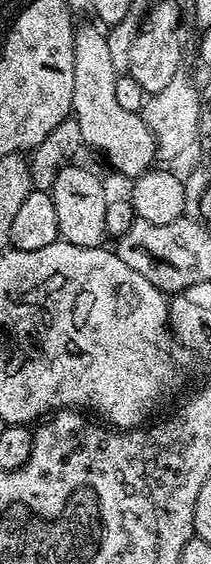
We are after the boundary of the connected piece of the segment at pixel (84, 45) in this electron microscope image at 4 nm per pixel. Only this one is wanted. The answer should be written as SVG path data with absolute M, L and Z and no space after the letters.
M90 23L82 27L80 24L73 33L75 93L71 115L79 121L81 141L86 148L98 147L105 154L106 161L119 174L136 177L154 166L153 132L138 112L120 107L119 100L115 98L115 81L119 72L111 63L106 32L100 26Z

